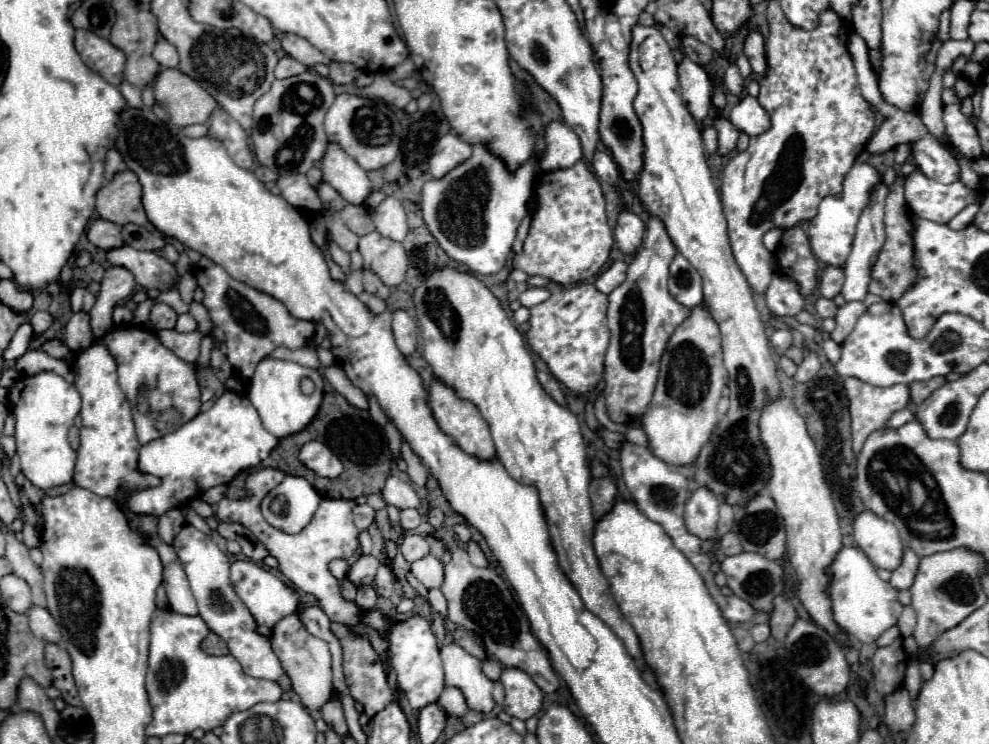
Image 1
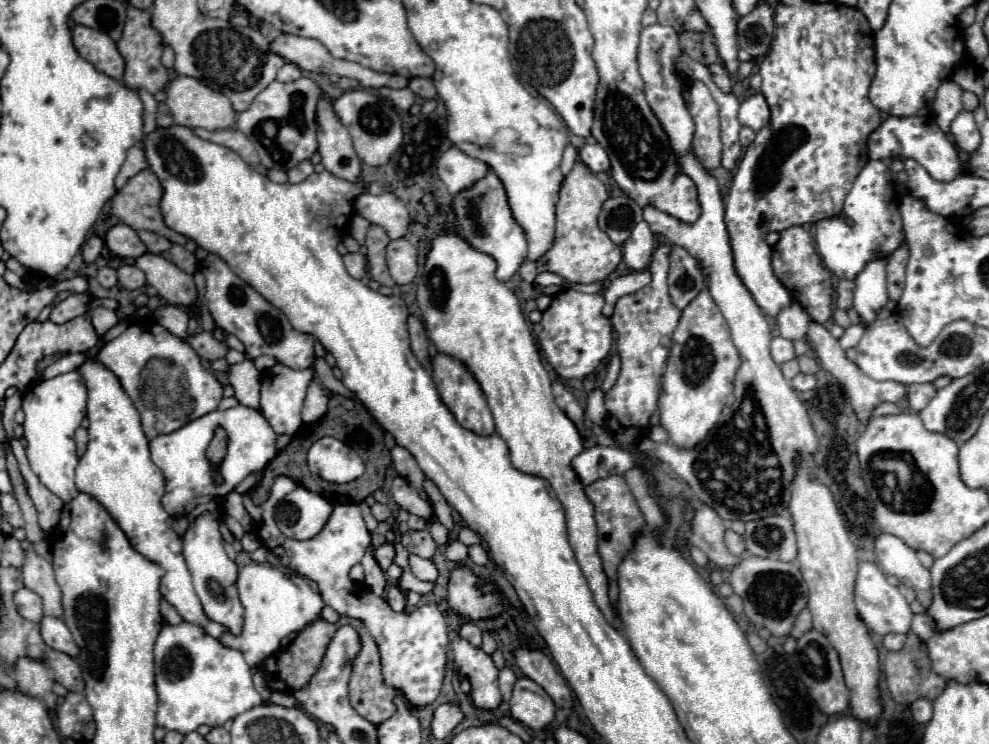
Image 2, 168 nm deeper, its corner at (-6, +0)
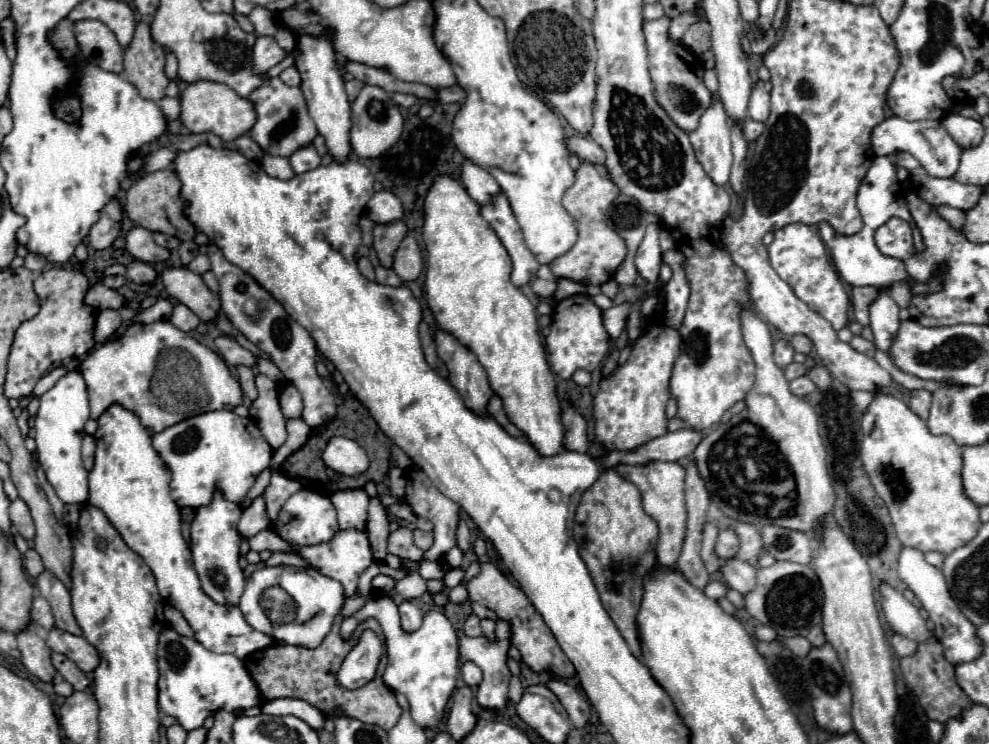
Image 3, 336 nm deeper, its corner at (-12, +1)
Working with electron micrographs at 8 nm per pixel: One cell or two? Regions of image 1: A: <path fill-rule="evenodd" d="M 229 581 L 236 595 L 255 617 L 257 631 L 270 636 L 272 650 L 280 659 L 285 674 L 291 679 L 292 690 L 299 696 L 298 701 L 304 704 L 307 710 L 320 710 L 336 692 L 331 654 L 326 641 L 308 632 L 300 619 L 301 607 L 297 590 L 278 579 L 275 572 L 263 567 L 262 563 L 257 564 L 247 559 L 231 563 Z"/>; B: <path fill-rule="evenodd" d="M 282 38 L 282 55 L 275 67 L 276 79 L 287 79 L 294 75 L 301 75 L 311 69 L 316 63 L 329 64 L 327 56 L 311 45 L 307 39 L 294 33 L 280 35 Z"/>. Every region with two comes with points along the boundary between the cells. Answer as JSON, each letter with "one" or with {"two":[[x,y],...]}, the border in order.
{"A":{"two":[[299,610],[294,610],[282,617],[272,628],[270,636]]},"B":{"two":[[284,54],[287,53],[296,58],[308,68]]}}

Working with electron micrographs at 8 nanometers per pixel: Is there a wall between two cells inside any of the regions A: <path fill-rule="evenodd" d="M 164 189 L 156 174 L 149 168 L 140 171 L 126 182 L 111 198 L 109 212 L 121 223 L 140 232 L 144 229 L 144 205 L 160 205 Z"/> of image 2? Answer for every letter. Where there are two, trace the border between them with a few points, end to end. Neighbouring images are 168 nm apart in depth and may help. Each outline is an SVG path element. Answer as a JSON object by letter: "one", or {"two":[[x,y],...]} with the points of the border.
{"A":"one"}

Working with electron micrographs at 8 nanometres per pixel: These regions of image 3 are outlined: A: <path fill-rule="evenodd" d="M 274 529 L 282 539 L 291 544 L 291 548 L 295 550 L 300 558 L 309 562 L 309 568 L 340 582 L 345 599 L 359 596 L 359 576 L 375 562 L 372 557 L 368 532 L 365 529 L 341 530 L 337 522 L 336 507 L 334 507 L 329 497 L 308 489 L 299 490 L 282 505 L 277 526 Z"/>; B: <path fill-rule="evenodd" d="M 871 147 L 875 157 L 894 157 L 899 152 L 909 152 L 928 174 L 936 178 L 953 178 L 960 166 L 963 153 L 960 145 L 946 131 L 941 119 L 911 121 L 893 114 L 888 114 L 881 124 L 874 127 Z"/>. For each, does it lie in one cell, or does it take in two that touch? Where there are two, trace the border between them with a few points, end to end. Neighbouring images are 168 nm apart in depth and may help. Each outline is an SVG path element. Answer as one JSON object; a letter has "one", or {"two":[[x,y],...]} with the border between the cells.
{"A":{"two":[[340,530],[326,541],[308,545],[291,545]]},"B":"one"}

